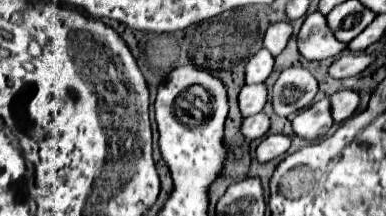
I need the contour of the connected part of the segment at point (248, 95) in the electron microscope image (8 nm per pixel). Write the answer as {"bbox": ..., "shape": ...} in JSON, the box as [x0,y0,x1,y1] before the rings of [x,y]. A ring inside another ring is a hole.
{"bbox":[239,83,267,117],"shape":[[[265,83],[259,85],[245,85],[239,93],[239,109],[243,117],[249,117],[253,113],[261,113],[267,103],[267,87]]]}

